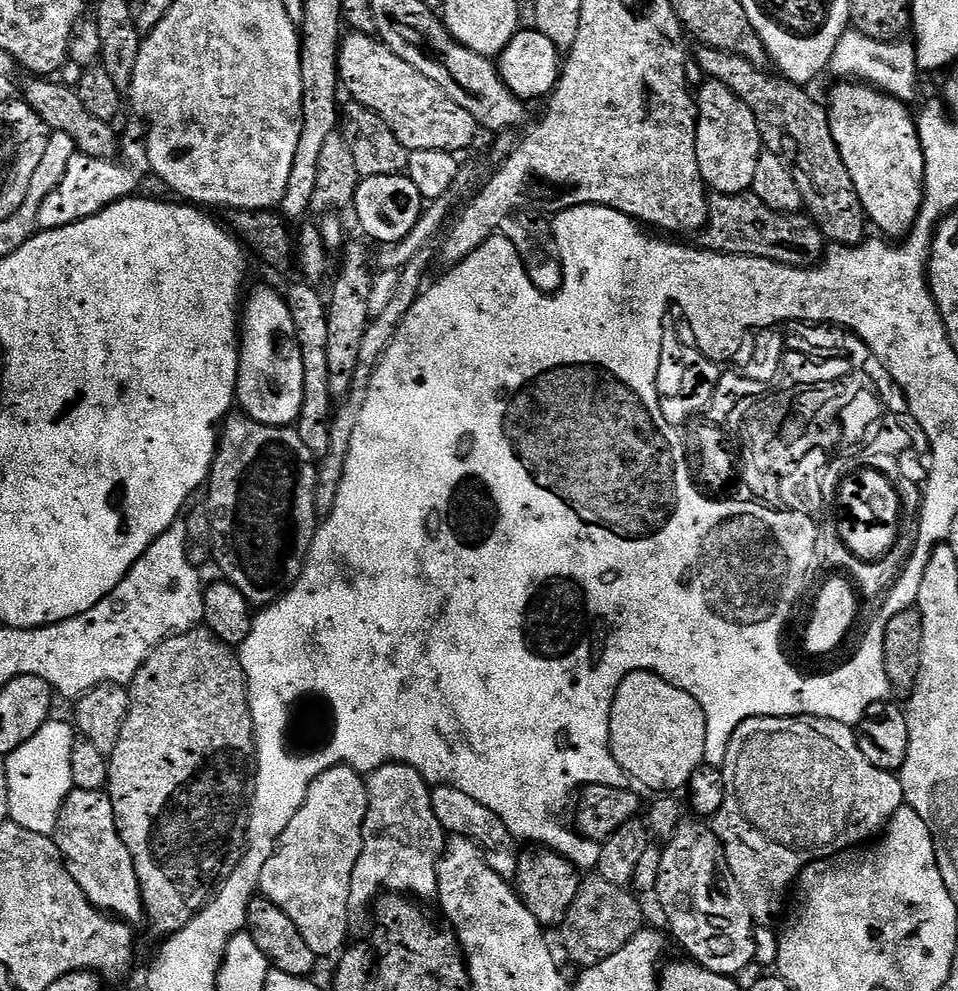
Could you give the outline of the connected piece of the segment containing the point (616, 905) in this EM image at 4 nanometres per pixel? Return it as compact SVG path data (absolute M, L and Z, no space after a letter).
M592 874L581 883L578 898L570 906L562 925L564 948L581 969L610 958L610 954L622 950L622 946L645 927L644 912L635 898L628 888L614 886L614 882L606 882L606 878L598 874Z

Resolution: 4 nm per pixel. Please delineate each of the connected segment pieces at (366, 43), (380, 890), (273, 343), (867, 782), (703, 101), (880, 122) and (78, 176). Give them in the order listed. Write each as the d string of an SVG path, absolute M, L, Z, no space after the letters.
M349 31L340 41L340 83L355 103L378 113L409 152L416 152L422 147L420 96L441 95L440 88L434 86L426 74L418 74L410 62L402 62L402 58L395 56L375 35Z
M383 764L370 773L366 783L368 809L362 834L362 854L354 866L354 878L350 878L348 927L353 933L369 931L370 913L381 894L411 894L424 902L435 901L440 859L446 851L446 833L438 822L438 814L434 814L432 788L421 772L408 764Z
M256 288L247 293L242 304L242 327L240 329L240 361L236 379L236 400L242 407L243 415L259 424L269 424L275 428L295 425L302 408L302 350L294 330L294 318L290 316L290 306L283 295L272 288Z
M749 716L745 718L742 726L738 726L738 730L734 730L730 746L726 750L722 771L726 782L726 798L720 809L716 811L715 816L711 817L710 827L716 833L716 837L719 838L721 846L724 847L730 870L742 890L742 898L746 898L746 906L752 915L753 925L764 930L771 929L773 927L771 924L776 919L779 921L785 915L786 900L784 904L784 895L787 892L789 895L790 889L795 885L801 870L814 862L839 856L841 852L847 852L871 841L904 804L904 791L900 785L899 775L874 766L874 762L870 762L870 758L866 758L866 754L862 754L862 750L858 750L853 725L843 724L837 720L818 718L817 716Z
M704 82L700 92L698 88L696 153L698 170L705 185L713 193L722 196L749 191L754 182L754 170L758 167L761 151L758 122L752 111L722 82Z
M840 82L837 84L840 85L833 90L832 97L826 100L828 121L830 122L830 134L834 134L834 142L838 146L838 154L842 154L842 162L846 166L846 170L854 182L854 190L862 202L864 214L875 227L877 224L877 226L888 235L885 237L907 237L909 233L911 233L912 228L916 225L916 219L920 216L921 208L924 207L924 152L920 148L920 135L916 129L916 116L913 115L913 113L908 113L909 105L905 103L905 101L896 100L893 96L888 95L888 93L880 91L879 88L873 88L863 82Z
M132 118L124 132L121 131L120 138L122 156L124 152L132 171L128 173L124 168L116 170L111 161L95 159L93 156L77 152L70 158L62 182L47 196L46 202L42 202L42 210L38 210L38 225L41 229L58 229L92 217L116 200L125 199L130 192L128 183L131 180L135 179L140 182L145 176L147 178L151 168L149 166L147 127L144 122L138 118Z

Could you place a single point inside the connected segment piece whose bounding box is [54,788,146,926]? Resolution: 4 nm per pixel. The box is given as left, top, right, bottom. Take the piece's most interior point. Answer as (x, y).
(87, 836)

